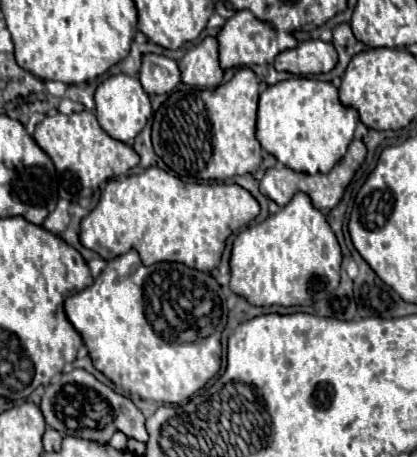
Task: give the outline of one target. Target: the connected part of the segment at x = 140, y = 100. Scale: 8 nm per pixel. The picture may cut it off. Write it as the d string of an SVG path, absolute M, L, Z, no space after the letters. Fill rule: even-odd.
M124 73L110 75L104 83L100 83L98 89L96 89L94 101L96 101L96 117L98 117L100 127L110 137L114 137L114 139L118 139L126 145L134 143L132 139L144 129L144 125L148 123L148 119L152 115L150 99L148 99L146 91L142 89L140 79L132 77L132 75L124 75Z

